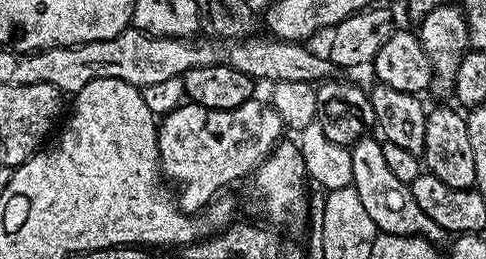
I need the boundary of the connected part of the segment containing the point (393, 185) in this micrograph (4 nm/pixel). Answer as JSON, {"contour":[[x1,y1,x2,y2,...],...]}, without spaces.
{"contour":[[369,135,360,137,350,147,351,150,351,170,353,171,353,181,351,186,356,189,358,196,362,199,362,204,366,207,367,214,373,219,380,233,389,233,399,237,422,237,426,241,440,243,446,237,444,229,430,219,414,203,414,195,411,188,402,183,390,172,390,167,386,167,386,159,382,155,382,144,375,141,375,136]]}

